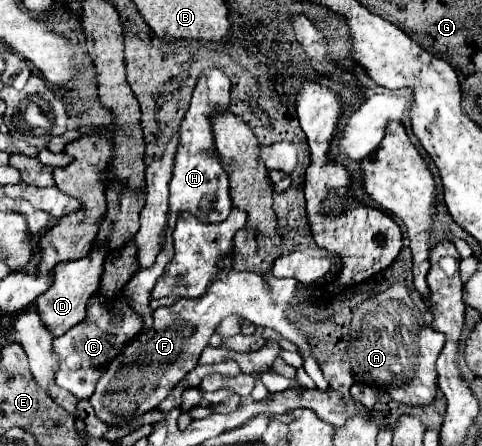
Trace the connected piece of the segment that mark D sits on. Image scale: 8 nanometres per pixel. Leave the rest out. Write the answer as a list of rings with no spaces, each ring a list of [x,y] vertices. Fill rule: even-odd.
[[[100,247],[100,249],[94,249],[92,253],[88,253],[82,259],[64,261],[64,263],[60,263],[60,265],[54,267],[54,285],[44,295],[40,295],[36,299],[36,311],[38,311],[44,327],[48,329],[48,333],[52,337],[64,335],[80,319],[86,317],[86,303],[88,303],[90,295],[100,285],[100,277],[104,273],[104,261],[106,261],[106,257],[108,257],[108,247]]]

